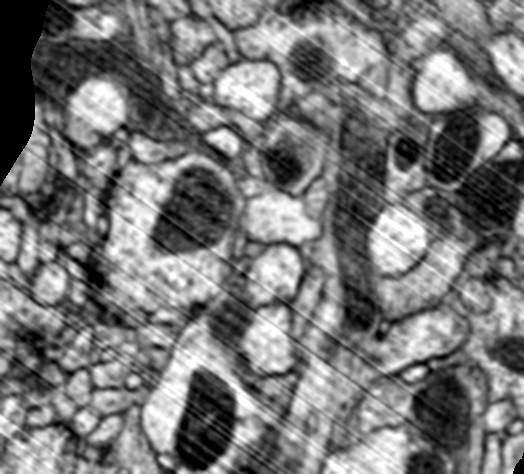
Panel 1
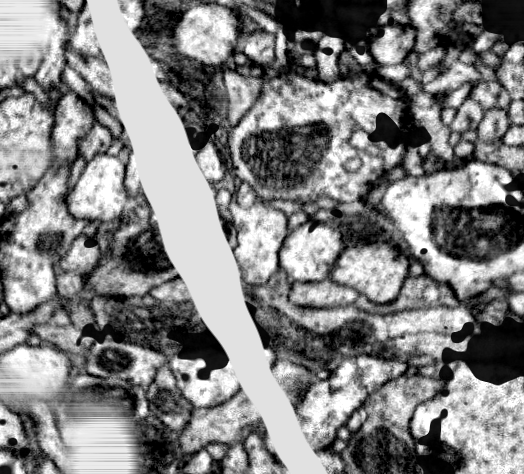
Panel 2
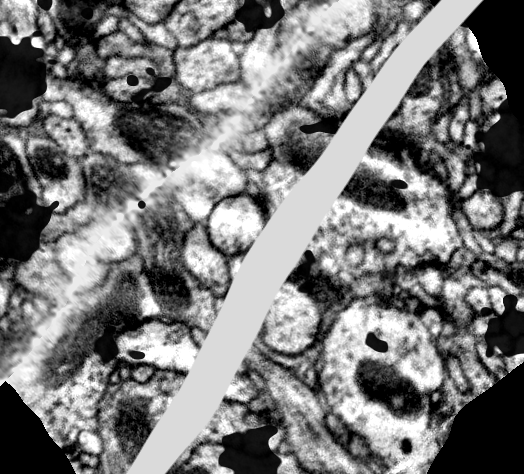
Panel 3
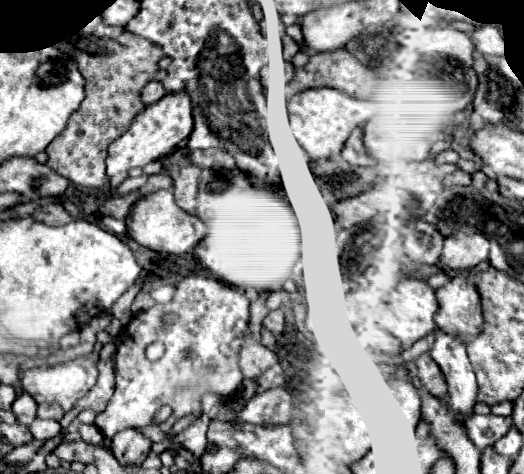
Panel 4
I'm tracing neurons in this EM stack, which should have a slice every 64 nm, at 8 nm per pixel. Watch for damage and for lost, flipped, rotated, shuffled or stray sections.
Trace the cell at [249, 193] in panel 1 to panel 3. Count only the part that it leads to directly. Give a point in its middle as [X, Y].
[255, 141]

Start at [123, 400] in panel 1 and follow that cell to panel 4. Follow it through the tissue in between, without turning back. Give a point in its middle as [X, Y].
[26, 406]

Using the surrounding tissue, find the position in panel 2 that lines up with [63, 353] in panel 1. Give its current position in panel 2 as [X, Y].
[459, 71]

